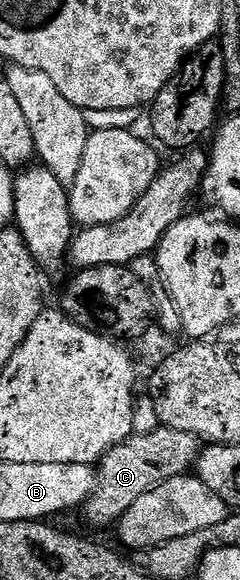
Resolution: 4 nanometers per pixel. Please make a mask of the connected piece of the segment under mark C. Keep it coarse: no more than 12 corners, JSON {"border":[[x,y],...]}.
{"border":[[133,433],[98,463],[82,514],[119,522],[146,491],[185,476],[202,442]]}

